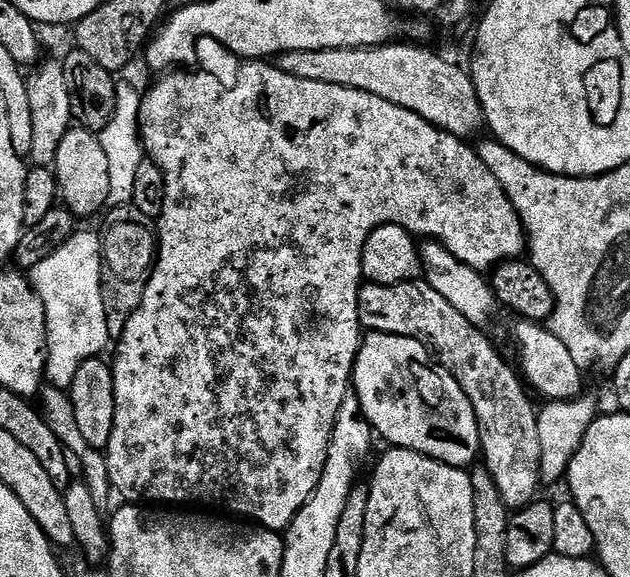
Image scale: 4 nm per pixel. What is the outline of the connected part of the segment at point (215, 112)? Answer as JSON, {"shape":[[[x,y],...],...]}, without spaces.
{"shape":[[[248,62],[244,66],[244,71],[241,72],[238,81],[231,88],[220,77],[213,76],[210,72],[174,70],[169,74],[163,75],[159,79],[162,81],[150,93],[146,92],[142,97],[142,109],[139,112],[139,130],[142,135],[142,145],[145,148],[145,155],[151,161],[154,159],[155,165],[153,164],[153,167],[166,179],[166,201],[164,202],[162,215],[156,224],[158,258],[154,262],[154,270],[150,274],[150,281],[144,290],[144,298],[140,302],[136,314],[132,314],[132,318],[128,318],[128,326],[124,326],[121,338],[116,341],[118,353],[115,354],[114,360],[112,359],[114,393],[116,394],[116,418],[112,426],[112,438],[108,442],[106,449],[104,449],[104,455],[108,462],[108,474],[110,475],[113,491],[117,495],[119,492],[123,496],[121,498],[123,501],[139,506],[154,506],[150,504],[207,504],[210,508],[223,508],[226,512],[235,512],[238,515],[235,517],[241,518],[243,521],[253,522],[257,527],[267,528],[282,534],[290,527],[290,523],[294,521],[299,510],[312,498],[312,494],[320,482],[320,474],[324,474],[324,462],[328,458],[328,446],[334,433],[334,423],[340,414],[340,406],[344,402],[344,398],[352,388],[354,363],[358,357],[360,341],[364,336],[364,329],[360,322],[360,310],[358,309],[360,290],[364,283],[362,255],[372,230],[376,230],[385,224],[395,224],[401,228],[406,228],[415,237],[421,238],[421,236],[426,236],[422,238],[441,242],[460,262],[472,266],[477,272],[483,274],[489,273],[498,264],[504,263],[505,260],[519,259],[527,251],[528,239],[526,237],[526,228],[516,214],[508,194],[504,194],[504,190],[500,186],[500,182],[496,182],[492,170],[488,170],[488,166],[484,166],[484,162],[478,156],[477,151],[471,145],[469,148],[466,145],[469,143],[465,139],[440,130],[436,125],[430,124],[424,118],[420,118],[420,114],[416,114],[412,110],[404,110],[404,106],[396,106],[392,102],[388,102],[384,98],[376,98],[376,94],[368,94],[364,90],[356,90],[355,88],[340,86],[339,84],[308,82],[308,78],[296,78],[292,74],[280,70],[270,62]]]}

